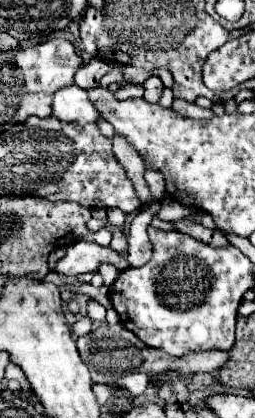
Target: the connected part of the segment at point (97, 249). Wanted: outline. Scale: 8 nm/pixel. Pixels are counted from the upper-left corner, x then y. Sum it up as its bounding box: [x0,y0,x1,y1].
[55,241,127,277]

